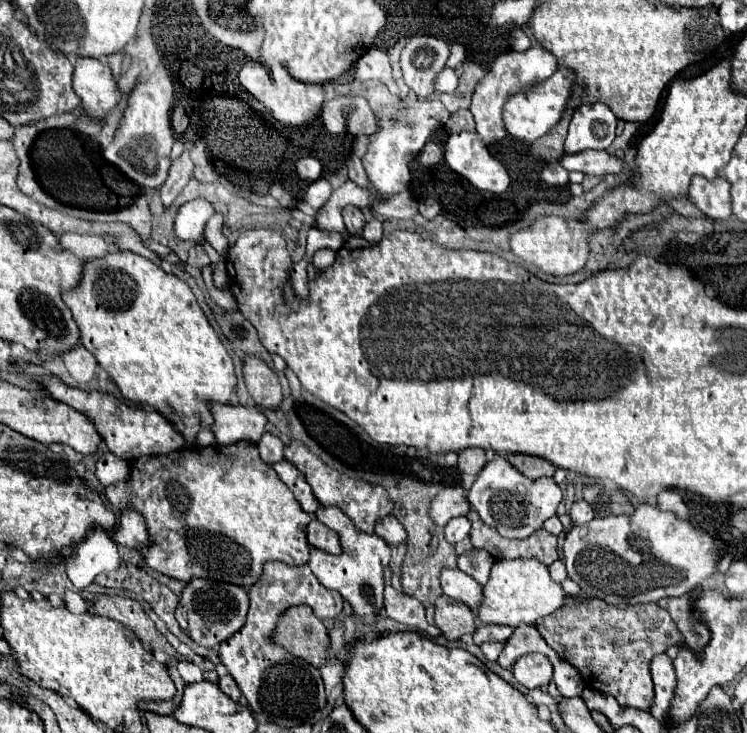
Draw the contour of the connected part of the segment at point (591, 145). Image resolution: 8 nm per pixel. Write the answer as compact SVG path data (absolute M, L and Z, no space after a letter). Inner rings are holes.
M605 103L577 107L569 123L565 153L579 153L585 149L607 149L615 139L615 127L617 117Z

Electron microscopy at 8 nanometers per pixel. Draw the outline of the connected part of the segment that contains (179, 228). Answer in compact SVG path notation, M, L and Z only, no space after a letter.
M195 199L187 205L183 205L175 217L175 233L179 239L193 239L203 241L207 253L211 251L211 245L203 239L203 227L207 219L213 215L213 207L205 199Z

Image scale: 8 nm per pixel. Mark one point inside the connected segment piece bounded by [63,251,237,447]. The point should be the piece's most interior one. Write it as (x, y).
(144, 326)

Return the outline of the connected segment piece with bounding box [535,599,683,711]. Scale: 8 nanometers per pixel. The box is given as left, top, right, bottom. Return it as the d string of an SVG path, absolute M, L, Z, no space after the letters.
M567 599L561 611L537 619L535 627L559 657L579 669L583 681L591 689L613 695L625 707L645 711L653 703L653 681L649 673L651 659L665 653L671 645L683 643L683 635L671 615L655 603L609 605L601 599L587 599L583 603Z

